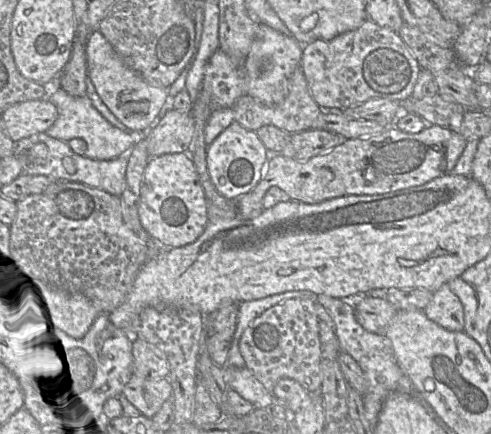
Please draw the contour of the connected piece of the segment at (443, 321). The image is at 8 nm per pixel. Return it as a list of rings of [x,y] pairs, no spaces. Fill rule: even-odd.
[[[448,283],[433,292],[432,299],[423,311],[430,320],[449,331],[464,331],[463,304]]]

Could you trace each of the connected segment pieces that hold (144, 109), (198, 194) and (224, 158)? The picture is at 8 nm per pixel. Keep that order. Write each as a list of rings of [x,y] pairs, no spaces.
[[[93,31],[87,41],[87,76],[97,94],[111,113],[133,131],[146,129],[160,113],[166,102],[165,87],[153,86],[138,72],[125,64],[113,46],[99,31]]]
[[[188,153],[149,159],[141,183],[138,214],[145,231],[165,248],[188,245],[201,236],[207,225],[207,199]]]
[[[233,121],[207,146],[207,170],[217,192],[229,201],[250,192],[261,180],[262,168],[264,171],[267,165],[266,149],[255,131]]]

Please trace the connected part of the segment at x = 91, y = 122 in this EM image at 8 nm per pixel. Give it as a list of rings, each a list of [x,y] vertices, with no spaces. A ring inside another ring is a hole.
[[[62,88],[48,95],[45,90],[45,99],[50,100],[58,110],[56,121],[45,133],[52,138],[68,142],[73,138],[83,139],[87,143],[84,157],[94,160],[112,160],[118,158],[124,151],[136,143],[133,138],[113,127],[92,105],[87,96],[73,96]]]

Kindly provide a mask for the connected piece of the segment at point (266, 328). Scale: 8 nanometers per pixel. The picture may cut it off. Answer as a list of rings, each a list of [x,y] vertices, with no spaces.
[[[292,298],[270,307],[250,322],[239,341],[245,367],[264,388],[273,393],[277,381],[289,378],[297,381],[311,395],[321,392],[321,342],[315,302]]]

